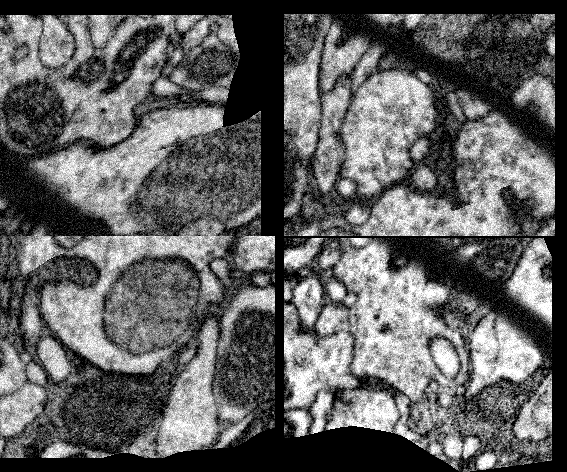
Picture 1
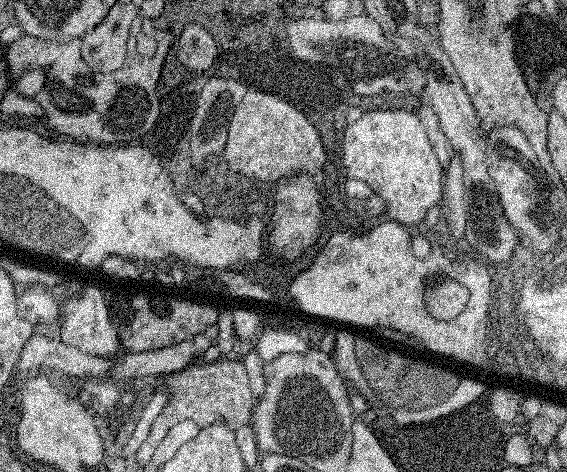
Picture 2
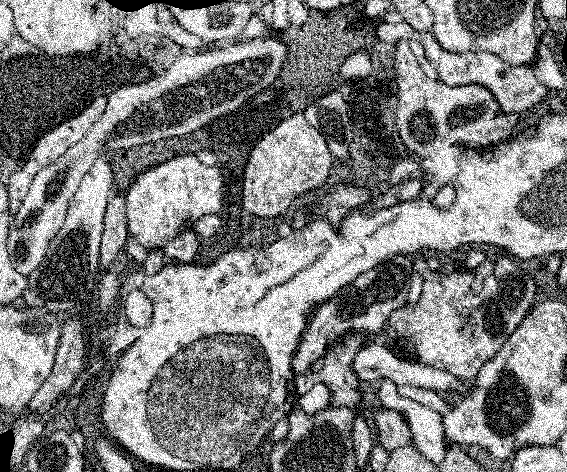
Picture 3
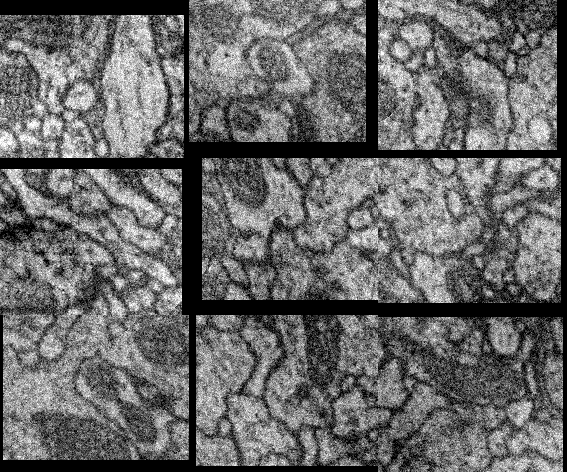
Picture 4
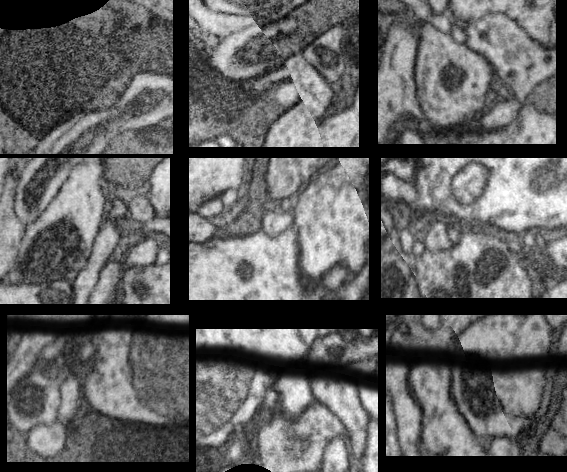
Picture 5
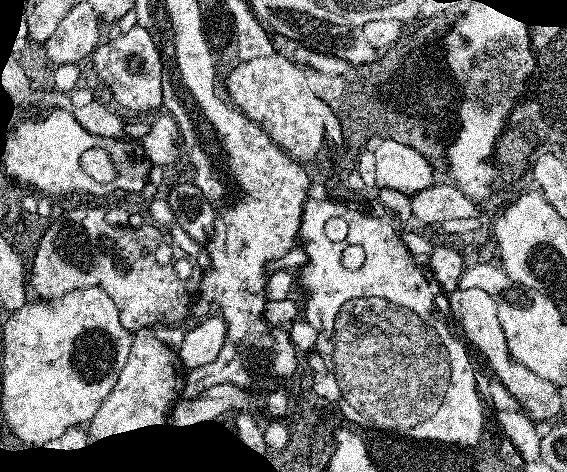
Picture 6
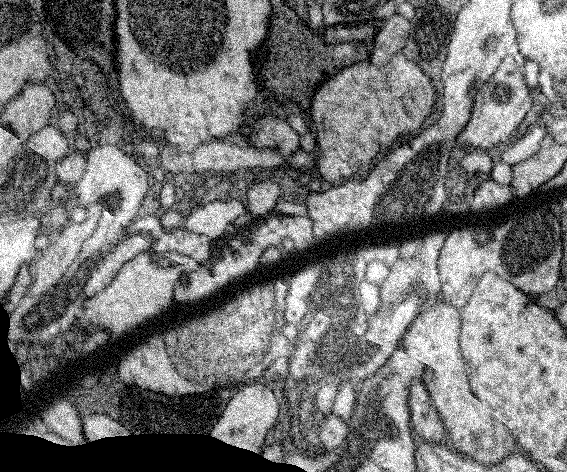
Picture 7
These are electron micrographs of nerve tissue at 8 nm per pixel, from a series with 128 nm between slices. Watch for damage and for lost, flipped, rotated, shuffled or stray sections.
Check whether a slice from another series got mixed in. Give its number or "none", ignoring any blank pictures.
4

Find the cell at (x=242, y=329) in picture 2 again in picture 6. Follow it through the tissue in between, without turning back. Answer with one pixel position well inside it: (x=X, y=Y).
(x=280, y=312)

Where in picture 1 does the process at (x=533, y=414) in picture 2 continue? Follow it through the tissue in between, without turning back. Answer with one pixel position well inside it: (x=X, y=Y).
(x=36, y=374)

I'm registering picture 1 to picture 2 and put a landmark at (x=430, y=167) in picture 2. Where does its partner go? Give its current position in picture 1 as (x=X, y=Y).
(x=355, y=135)

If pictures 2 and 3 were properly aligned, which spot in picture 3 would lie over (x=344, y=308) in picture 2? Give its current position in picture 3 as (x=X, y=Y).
(x=255, y=317)

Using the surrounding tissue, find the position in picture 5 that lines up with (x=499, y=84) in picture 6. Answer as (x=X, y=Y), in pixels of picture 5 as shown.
(x=113, y=85)

